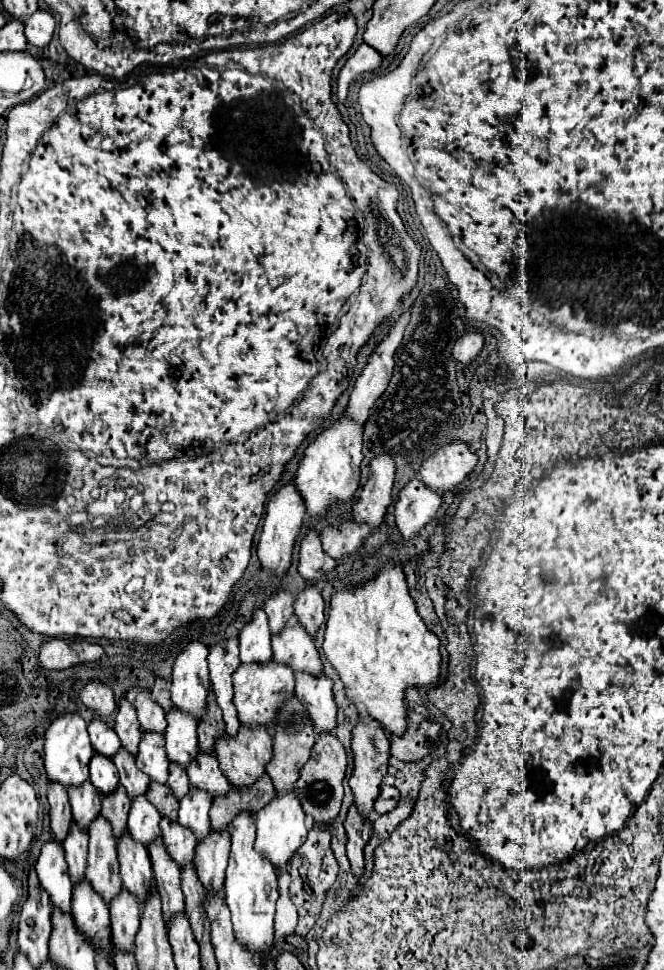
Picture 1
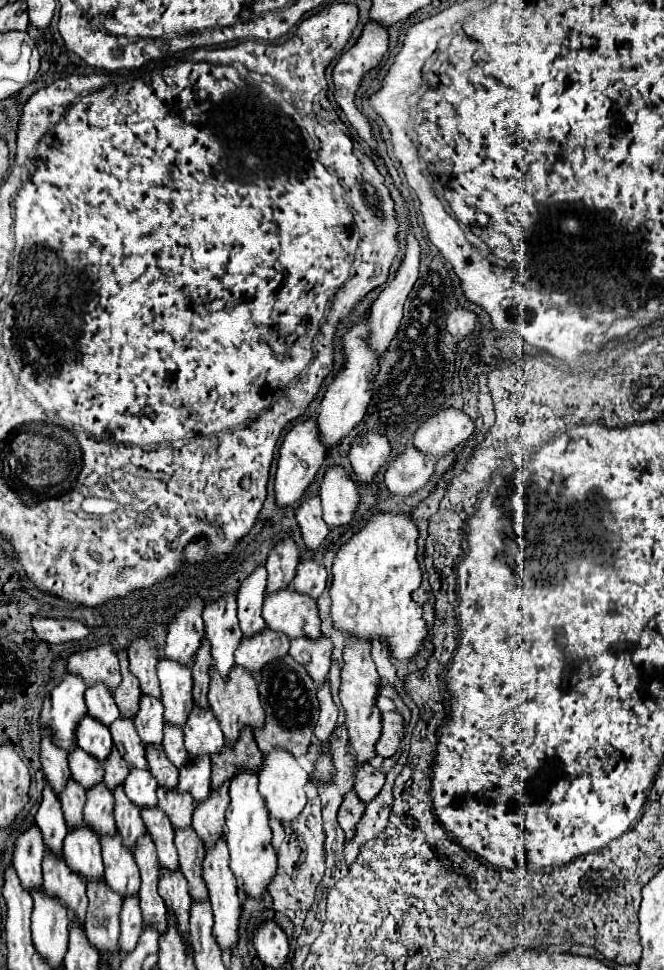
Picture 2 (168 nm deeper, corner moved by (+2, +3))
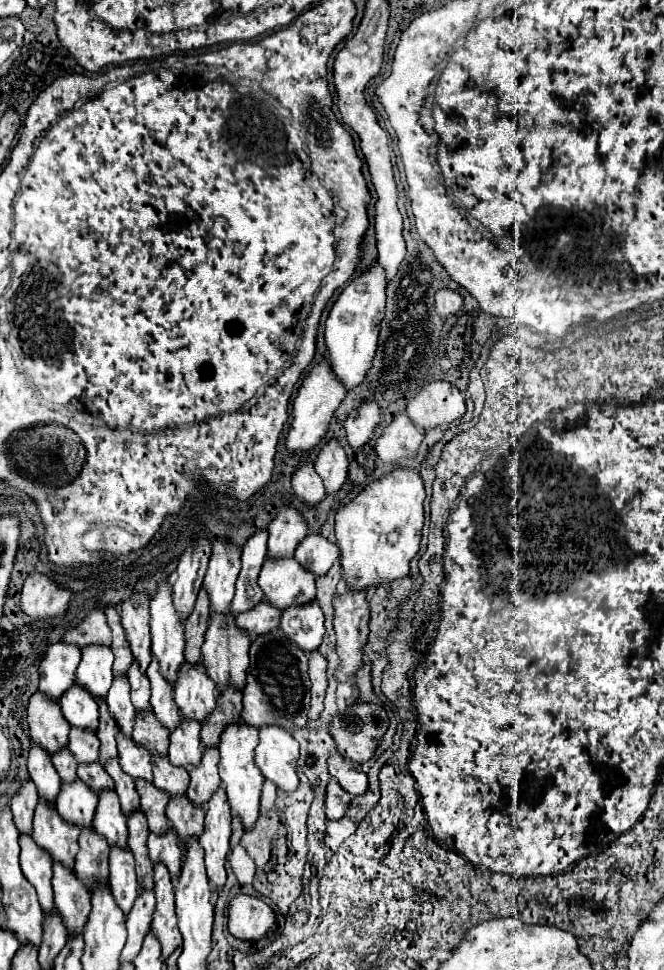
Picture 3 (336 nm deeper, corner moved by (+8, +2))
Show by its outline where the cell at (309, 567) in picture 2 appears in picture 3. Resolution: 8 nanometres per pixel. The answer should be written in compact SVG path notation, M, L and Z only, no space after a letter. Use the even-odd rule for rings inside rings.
M308 535L304 537L304 541L298 545L294 559L312 575L316 577L324 577L332 563L338 559L338 547L334 543L330 543L328 539L324 539L322 535Z

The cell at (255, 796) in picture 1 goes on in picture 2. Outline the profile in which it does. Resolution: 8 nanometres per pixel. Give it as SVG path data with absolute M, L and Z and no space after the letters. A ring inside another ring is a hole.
M244 728L240 730L236 744L226 744L224 752L212 758L212 788L216 788L216 784L222 784L224 780L232 780L238 768L250 768L258 772L260 764L262 752L254 742L252 728Z

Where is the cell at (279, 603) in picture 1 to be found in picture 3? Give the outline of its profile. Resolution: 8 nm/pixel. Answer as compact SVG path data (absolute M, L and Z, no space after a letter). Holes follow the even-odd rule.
M282 507L278 517L268 525L268 553L266 559L286 559L292 557L298 541L308 535L304 519L290 507Z

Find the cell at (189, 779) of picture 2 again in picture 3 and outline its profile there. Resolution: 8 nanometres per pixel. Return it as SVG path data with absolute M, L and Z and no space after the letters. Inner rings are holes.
M182 721L182 725L170 735L168 759L174 767L192 769L202 761L200 725L198 721Z

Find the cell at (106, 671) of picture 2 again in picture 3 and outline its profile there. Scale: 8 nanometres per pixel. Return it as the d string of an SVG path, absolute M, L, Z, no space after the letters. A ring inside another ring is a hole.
M94 609L76 629L68 629L62 637L64 643L72 643L78 649L84 649L88 645L112 645L112 633L106 623L106 615L98 609Z

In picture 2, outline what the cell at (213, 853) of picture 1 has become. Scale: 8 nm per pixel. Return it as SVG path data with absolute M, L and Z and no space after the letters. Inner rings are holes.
M224 782L216 790L210 790L208 800L204 800L204 804L196 804L194 808L192 826L206 846L214 844L224 832L224 812L230 804L228 786L230 782Z

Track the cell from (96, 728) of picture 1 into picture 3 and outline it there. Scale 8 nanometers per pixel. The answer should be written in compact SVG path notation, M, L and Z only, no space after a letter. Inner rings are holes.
M90 645L82 649L82 661L76 669L76 683L86 689L96 701L106 699L106 693L114 681L112 675L114 655L110 649Z

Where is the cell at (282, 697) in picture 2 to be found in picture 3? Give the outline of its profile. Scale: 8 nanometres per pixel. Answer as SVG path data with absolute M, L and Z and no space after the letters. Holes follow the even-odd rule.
M280 629L256 637L250 645L250 667L244 689L244 711L242 721L252 727L276 725L288 733L296 733L308 721L310 709L310 679L308 679L308 657L284 637Z

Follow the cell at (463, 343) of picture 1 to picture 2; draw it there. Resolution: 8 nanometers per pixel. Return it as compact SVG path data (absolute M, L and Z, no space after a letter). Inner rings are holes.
M454 308L446 320L448 332L456 338L466 338L472 332L474 322L476 322L476 314L466 308Z

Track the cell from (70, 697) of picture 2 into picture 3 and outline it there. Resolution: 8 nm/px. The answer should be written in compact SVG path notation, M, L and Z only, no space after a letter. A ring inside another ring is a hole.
M64 643L52 645L40 663L40 693L44 693L52 703L58 703L74 685L74 673L80 659L78 647Z

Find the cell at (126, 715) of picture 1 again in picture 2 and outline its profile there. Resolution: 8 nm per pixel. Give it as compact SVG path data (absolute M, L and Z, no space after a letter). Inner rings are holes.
M124 648L118 650L118 658L120 658L122 682L120 682L120 688L116 688L118 692L114 694L114 698L116 698L116 704L120 708L120 714L124 718L130 718L130 716L134 716L138 712L138 700L140 700L142 692L140 692L136 676L132 676L132 672L128 668L128 656L126 656Z

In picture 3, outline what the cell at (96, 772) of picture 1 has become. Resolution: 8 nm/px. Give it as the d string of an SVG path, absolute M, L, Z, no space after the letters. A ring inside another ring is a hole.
M74 685L74 689L70 689L70 693L66 693L66 697L62 697L60 707L62 707L66 721L72 727L88 729L92 733L98 731L98 725L100 725L98 703L90 695L82 693L82 689L78 689L78 685Z

